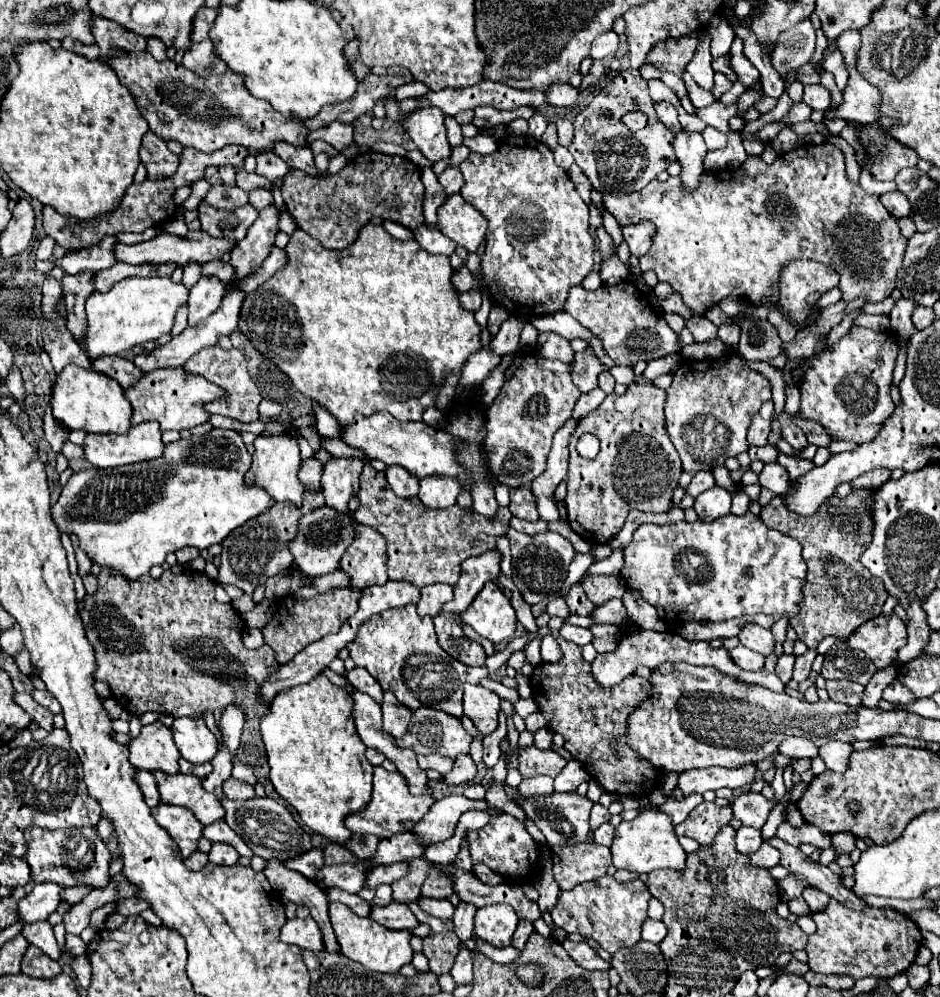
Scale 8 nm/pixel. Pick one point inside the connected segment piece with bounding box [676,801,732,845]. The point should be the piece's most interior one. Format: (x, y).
(706, 820)

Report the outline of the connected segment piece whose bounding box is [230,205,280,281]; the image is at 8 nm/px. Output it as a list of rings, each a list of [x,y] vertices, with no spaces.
[[[274,205],[266,207],[264,211],[260,211],[260,217],[256,219],[256,223],[252,223],[246,237],[236,243],[236,247],[230,253],[232,255],[230,263],[236,269],[234,281],[254,273],[260,267],[260,261],[268,257],[274,245],[274,237],[280,231],[278,219],[280,219],[280,211]]]

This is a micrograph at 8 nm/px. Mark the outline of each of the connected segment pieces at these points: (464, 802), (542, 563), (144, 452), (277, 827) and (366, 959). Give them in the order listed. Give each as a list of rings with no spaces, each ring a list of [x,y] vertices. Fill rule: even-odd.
[[[448,795],[430,807],[422,821],[416,823],[414,833],[430,843],[450,839],[456,831],[460,815],[470,809],[480,809],[480,801],[466,799],[464,795]]]
[[[508,529],[508,541],[512,549],[512,579],[520,589],[526,603],[536,605],[546,597],[556,595],[562,589],[566,567],[570,565],[572,557],[576,555],[572,543],[558,533],[540,533],[540,535],[524,535]]]
[[[146,421],[130,427],[124,435],[86,435],[82,449],[86,461],[96,469],[120,467],[160,457],[164,449],[160,435],[156,421]]]
[[[228,797],[220,799],[222,807],[226,809],[226,823],[230,829],[252,849],[254,855],[262,857],[264,861],[288,861],[292,857],[304,855],[312,849],[312,839],[308,831],[304,831],[296,819],[292,817],[290,809],[286,805],[276,803],[274,799],[246,799],[246,801],[232,801]]]
[[[332,901],[328,905],[330,913],[330,923],[334,927],[334,933],[338,937],[342,955],[346,955],[352,961],[362,963],[366,969],[380,971],[380,973],[396,973],[402,965],[412,961],[412,947],[410,947],[410,931],[392,931],[386,929],[384,925],[372,921],[370,917],[358,917],[352,913],[344,903]]]

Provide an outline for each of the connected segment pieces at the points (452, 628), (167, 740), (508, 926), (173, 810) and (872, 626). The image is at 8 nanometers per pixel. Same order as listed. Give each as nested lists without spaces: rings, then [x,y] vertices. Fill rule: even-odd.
[[[440,613],[434,617],[434,625],[436,625],[436,633],[438,633],[438,641],[440,647],[452,655],[454,659],[458,659],[464,665],[484,665],[486,661],[486,653],[482,649],[480,643],[468,639],[462,631],[462,627],[454,621],[454,617],[450,613]]]
[[[160,721],[142,727],[140,735],[128,745],[130,763],[136,769],[148,771],[164,771],[168,775],[176,775],[180,753],[174,745],[172,731],[164,727]]]
[[[510,905],[480,907],[474,917],[476,935],[496,947],[508,947],[518,925],[518,915]]]
[[[160,803],[152,809],[152,817],[168,831],[174,843],[180,849],[180,857],[186,859],[198,847],[198,839],[202,837],[202,825],[196,821],[194,813],[188,813],[184,807]]]
[[[880,615],[860,625],[860,629],[856,629],[856,633],[848,639],[848,645],[864,651],[878,669],[884,669],[896,659],[898,649],[904,647],[906,641],[908,633],[900,617]]]

